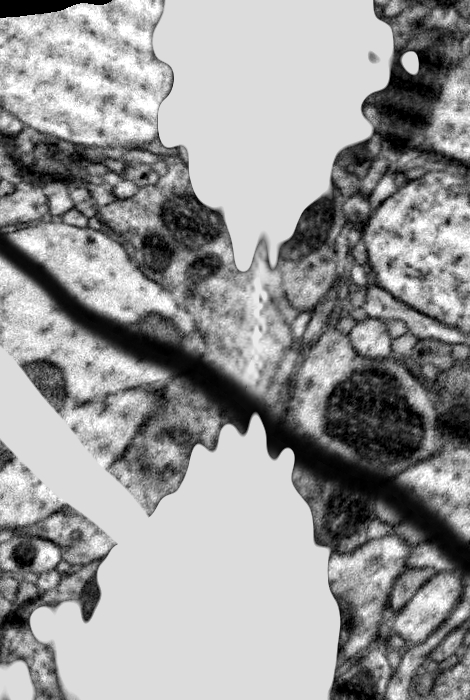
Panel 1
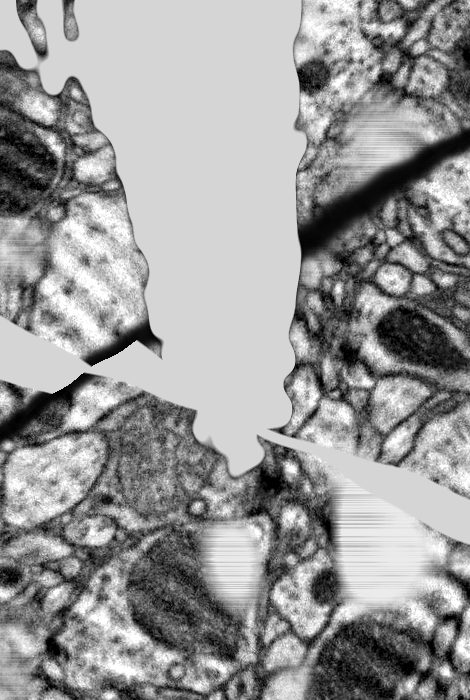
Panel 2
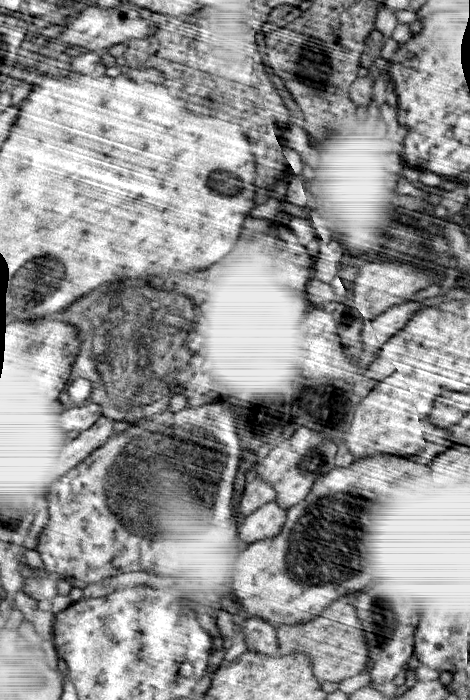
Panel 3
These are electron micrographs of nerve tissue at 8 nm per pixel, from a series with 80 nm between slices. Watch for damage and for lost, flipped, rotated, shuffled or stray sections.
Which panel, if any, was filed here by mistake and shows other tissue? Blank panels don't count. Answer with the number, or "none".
none

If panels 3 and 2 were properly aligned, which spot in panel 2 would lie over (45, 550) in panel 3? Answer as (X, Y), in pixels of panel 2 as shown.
(68, 664)

